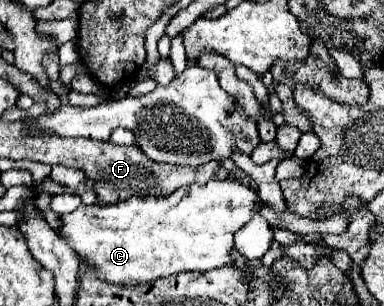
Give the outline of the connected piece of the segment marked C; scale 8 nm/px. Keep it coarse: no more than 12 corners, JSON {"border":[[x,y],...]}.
{"border":[[236,180],[80,204],[58,236],[132,286],[228,266],[258,210]]}

